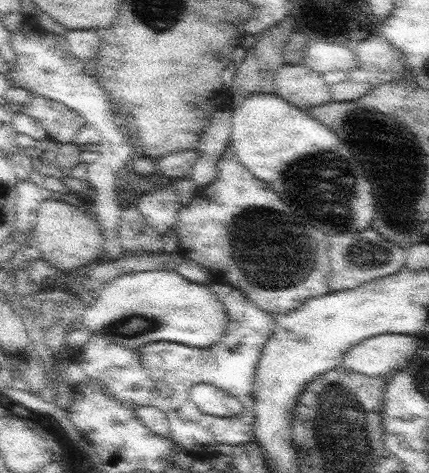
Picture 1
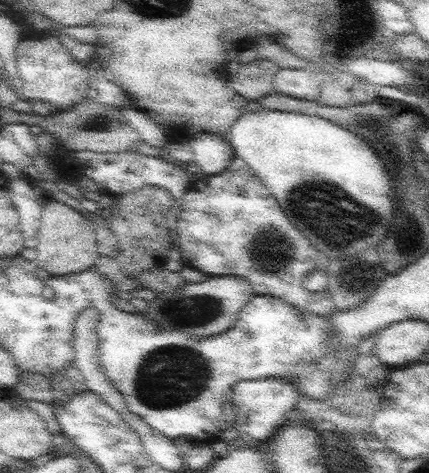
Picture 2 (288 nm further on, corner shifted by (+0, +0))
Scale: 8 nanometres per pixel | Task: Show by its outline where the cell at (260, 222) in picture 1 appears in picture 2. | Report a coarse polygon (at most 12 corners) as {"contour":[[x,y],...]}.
{"contour":[[247,162],[191,180],[181,262],[331,316],[327,258]]}

